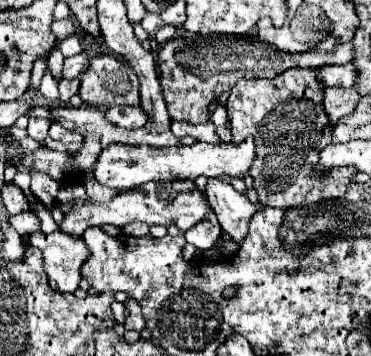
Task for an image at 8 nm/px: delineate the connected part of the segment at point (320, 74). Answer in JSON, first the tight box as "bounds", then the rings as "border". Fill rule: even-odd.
{"bounds":[317,63,355,89],"border":[[[353,63],[347,65],[323,65],[317,69],[317,79],[327,87],[343,87],[349,89],[355,81],[355,67]]]}

